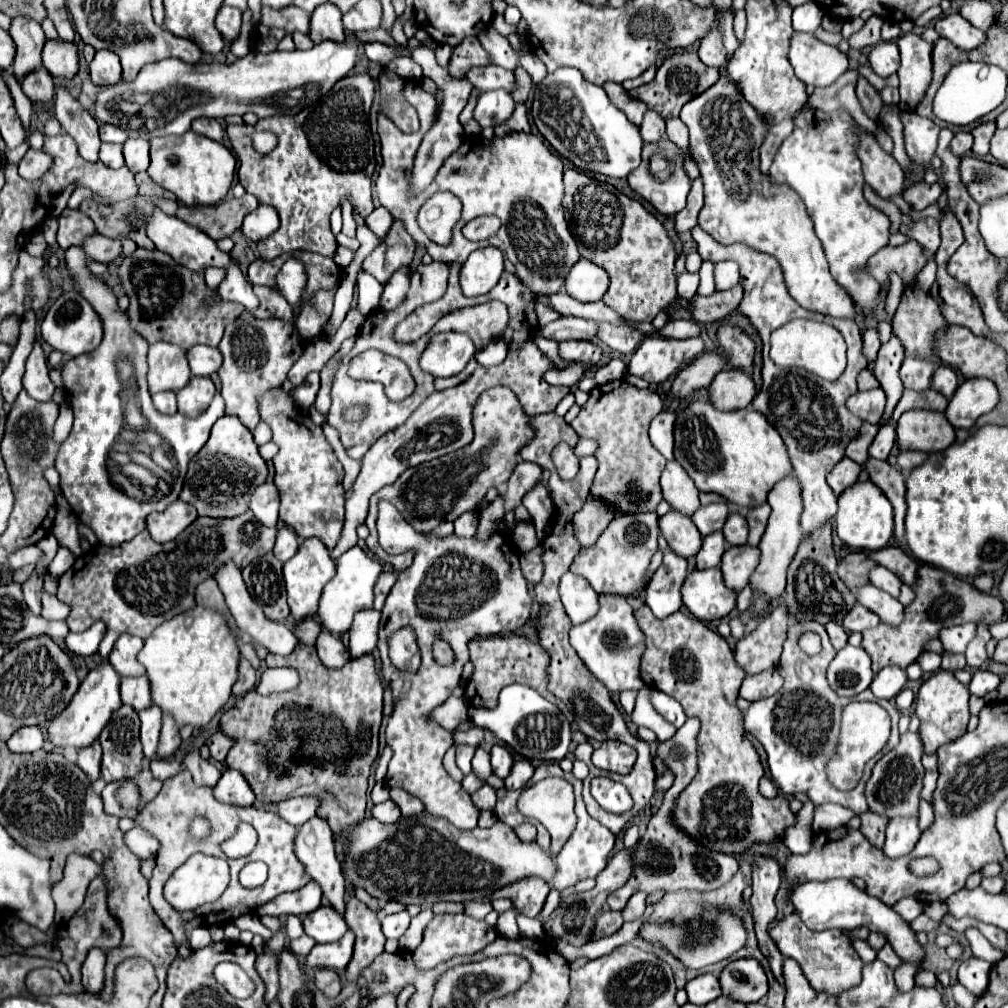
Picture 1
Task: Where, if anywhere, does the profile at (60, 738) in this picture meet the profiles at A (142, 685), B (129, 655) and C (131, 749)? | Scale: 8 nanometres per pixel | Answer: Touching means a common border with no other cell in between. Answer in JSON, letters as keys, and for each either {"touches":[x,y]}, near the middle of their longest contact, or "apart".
{"A":{"touches":[119,690]},"B":{"touches":[114,668]},"C":{"touches":[108,721]}}

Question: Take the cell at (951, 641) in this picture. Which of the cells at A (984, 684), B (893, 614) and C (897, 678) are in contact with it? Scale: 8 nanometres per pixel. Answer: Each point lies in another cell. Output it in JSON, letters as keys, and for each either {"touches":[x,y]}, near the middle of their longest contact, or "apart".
{"A":"apart","B":"apart","C":"apart"}

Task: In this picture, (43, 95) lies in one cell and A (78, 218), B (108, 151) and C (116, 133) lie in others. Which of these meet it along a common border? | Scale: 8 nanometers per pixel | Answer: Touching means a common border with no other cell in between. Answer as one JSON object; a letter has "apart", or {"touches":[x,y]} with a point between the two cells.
{"A":"apart","B":"apart","C":"apart"}

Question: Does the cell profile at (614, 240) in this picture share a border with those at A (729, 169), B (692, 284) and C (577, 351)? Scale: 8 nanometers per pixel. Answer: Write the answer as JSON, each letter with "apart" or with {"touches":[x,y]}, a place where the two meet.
{"A":"apart","B":{"touches":[676,286]},"C":"apart"}

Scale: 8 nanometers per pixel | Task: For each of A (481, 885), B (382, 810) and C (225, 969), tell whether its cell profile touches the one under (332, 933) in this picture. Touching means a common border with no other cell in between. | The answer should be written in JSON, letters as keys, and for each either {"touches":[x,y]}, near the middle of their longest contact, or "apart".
{"A":"apart","B":"apart","C":"apart"}

